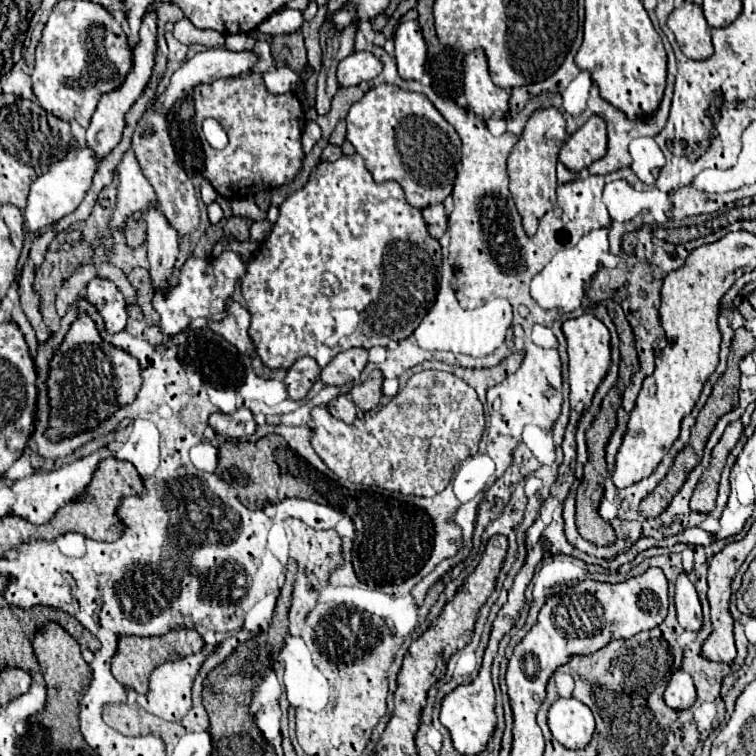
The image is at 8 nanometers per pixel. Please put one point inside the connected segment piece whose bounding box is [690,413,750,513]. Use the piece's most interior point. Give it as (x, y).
(703, 499)

